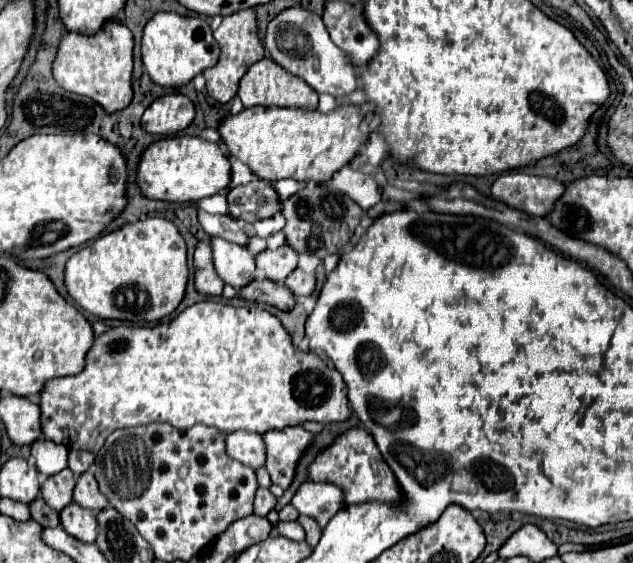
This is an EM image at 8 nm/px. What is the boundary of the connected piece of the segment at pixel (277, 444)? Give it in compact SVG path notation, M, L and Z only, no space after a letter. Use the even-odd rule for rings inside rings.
M286 427L282 431L268 431L262 437L268 449L266 469L272 477L272 483L288 489L294 479L296 465L302 453L312 445L314 435L304 427Z

